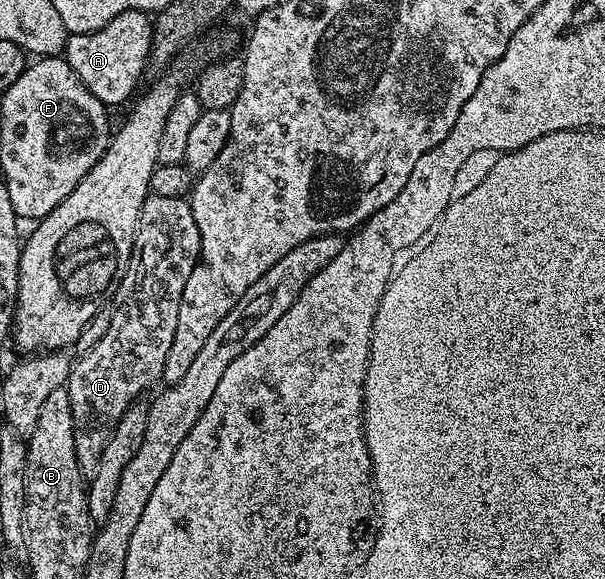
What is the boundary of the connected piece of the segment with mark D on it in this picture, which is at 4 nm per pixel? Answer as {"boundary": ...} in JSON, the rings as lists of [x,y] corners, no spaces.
{"boundary":[[[149,194],[142,206],[142,212],[138,218],[138,228],[134,234],[134,246],[130,248],[130,262],[126,264],[125,272],[121,279],[118,280],[116,294],[112,299],[114,312],[112,313],[112,325],[108,325],[108,333],[104,333],[104,337],[100,337],[100,341],[96,341],[96,345],[91,351],[85,352],[81,356],[82,360],[75,362],[70,369],[70,377],[66,380],[66,392],[68,399],[72,401],[72,421],[74,422],[74,436],[76,437],[76,459],[83,473],[92,473],[96,469],[96,465],[100,461],[100,455],[104,453],[104,445],[108,445],[110,434],[116,429],[116,425],[130,404],[135,402],[142,394],[162,379],[162,370],[164,369],[164,361],[168,357],[168,349],[172,349],[172,333],[176,333],[176,317],[180,317],[180,301],[184,293],[184,285],[188,285],[188,277],[192,273],[192,269],[198,263],[198,254],[200,253],[200,229],[196,227],[196,217],[192,215],[192,209],[189,202],[182,197],[164,197],[163,195]]]}

